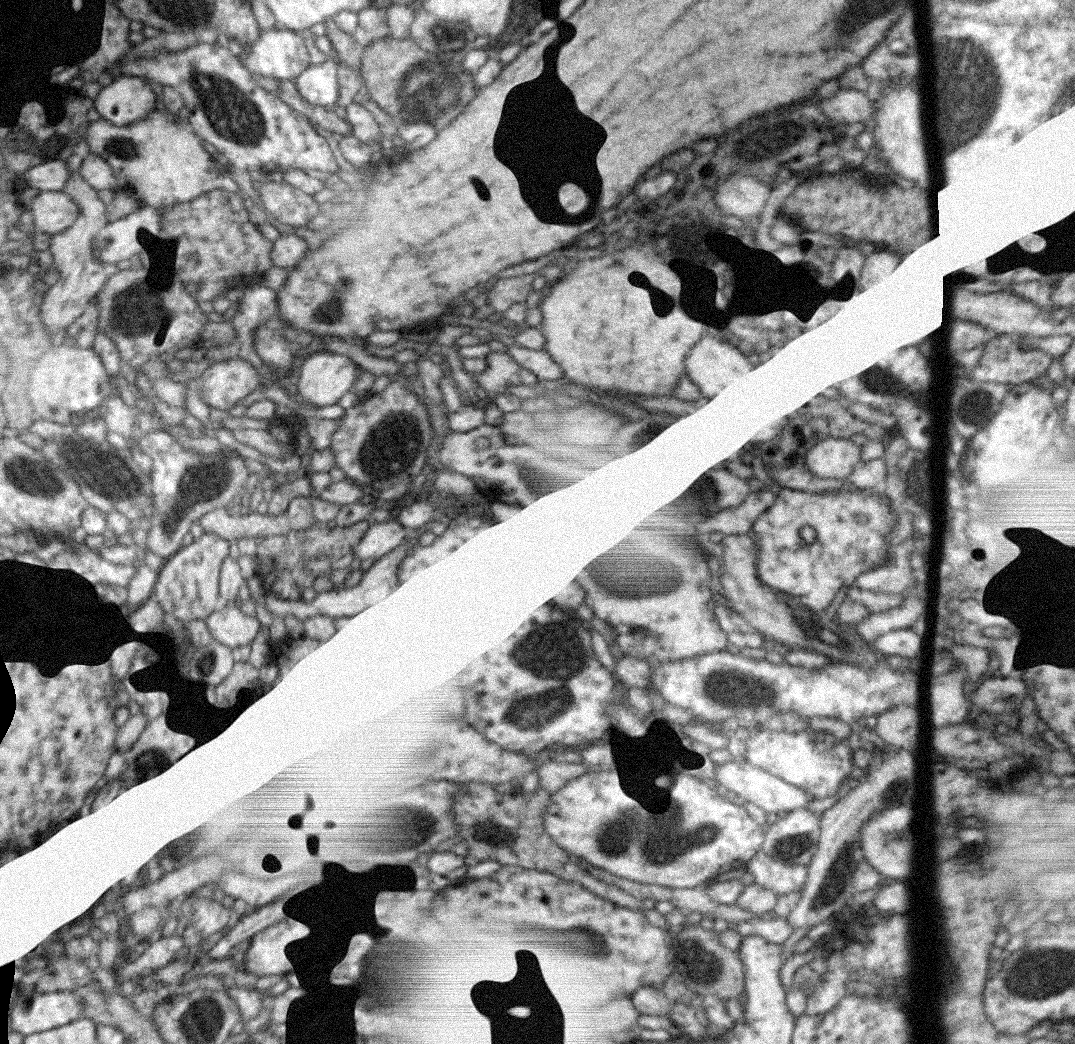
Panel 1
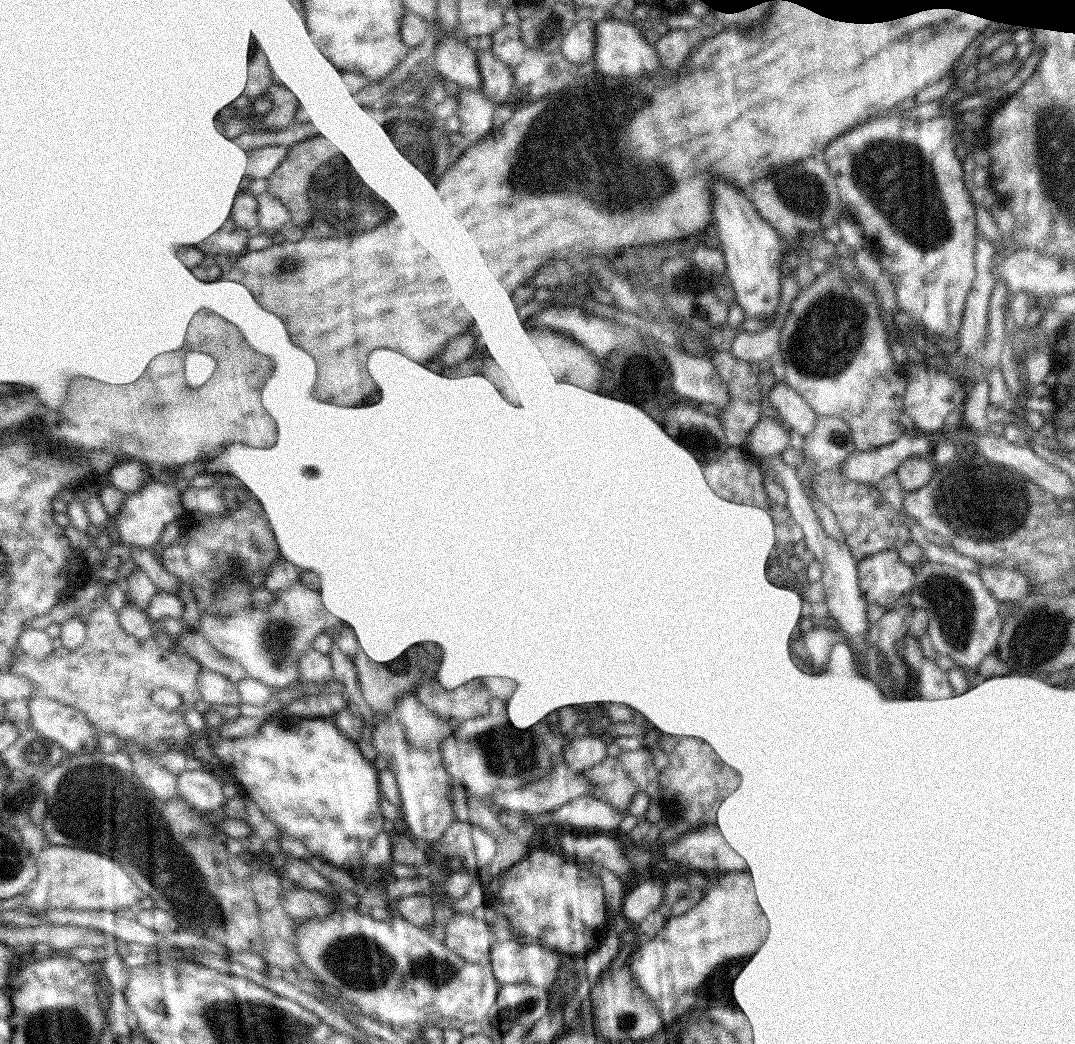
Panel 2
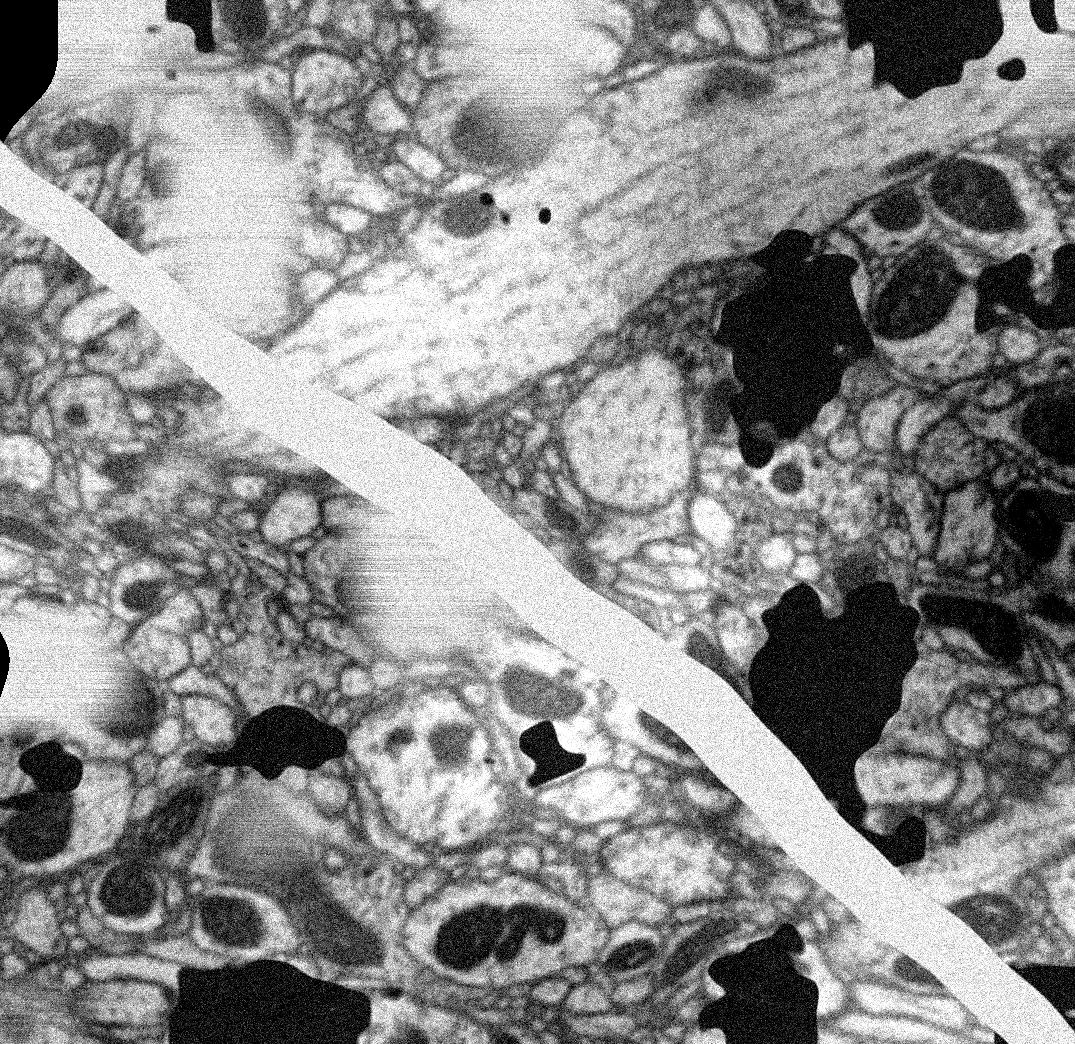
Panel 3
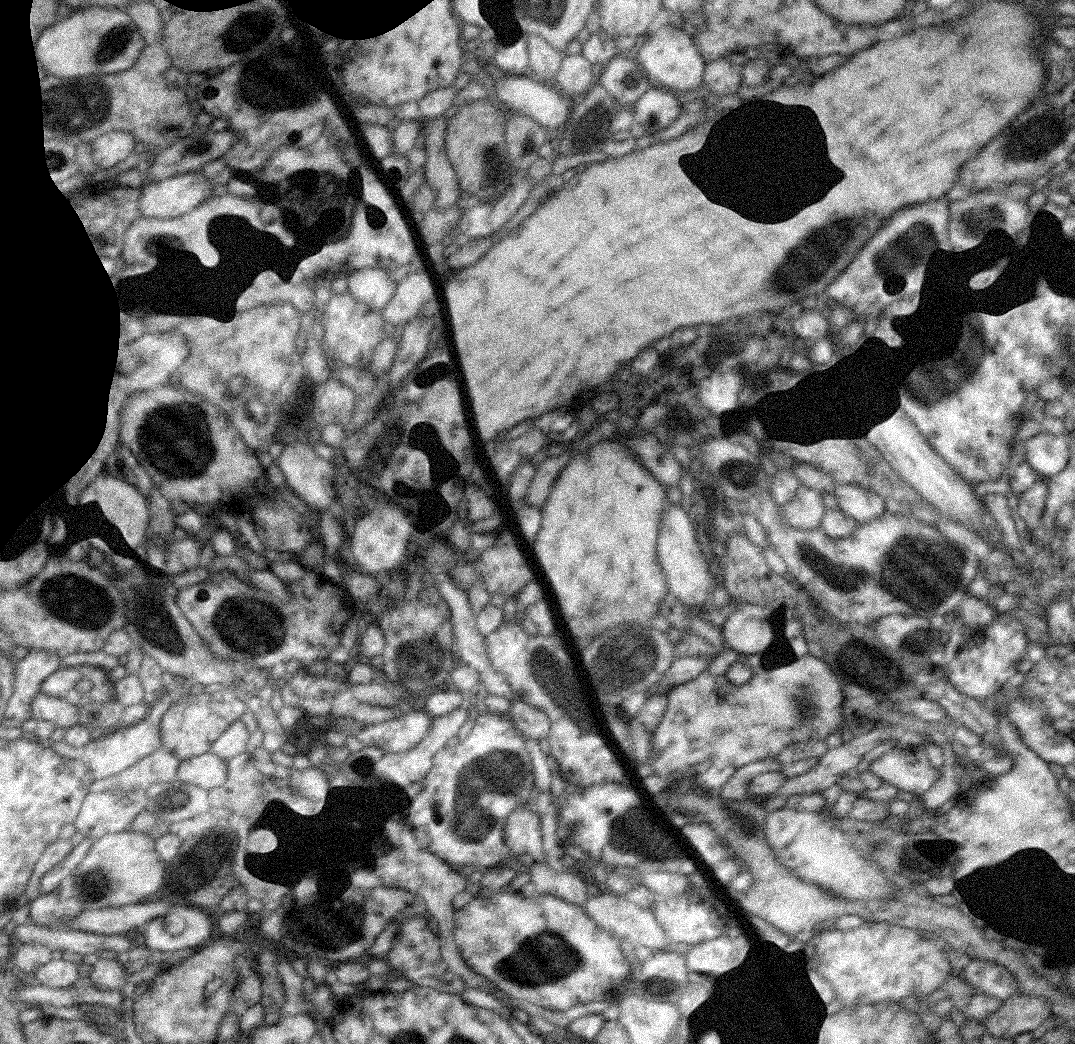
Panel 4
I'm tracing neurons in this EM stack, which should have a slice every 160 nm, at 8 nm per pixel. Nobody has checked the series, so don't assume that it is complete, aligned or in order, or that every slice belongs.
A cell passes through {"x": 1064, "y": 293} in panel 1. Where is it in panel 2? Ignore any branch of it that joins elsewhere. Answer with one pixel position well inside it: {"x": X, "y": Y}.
{"x": 916, "y": 471}

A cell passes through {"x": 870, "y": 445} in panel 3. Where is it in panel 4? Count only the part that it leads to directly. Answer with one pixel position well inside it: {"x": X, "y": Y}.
{"x": 861, "y": 505}

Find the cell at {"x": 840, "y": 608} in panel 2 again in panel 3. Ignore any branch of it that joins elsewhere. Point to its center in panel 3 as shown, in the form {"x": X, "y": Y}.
{"x": 924, "y": 506}

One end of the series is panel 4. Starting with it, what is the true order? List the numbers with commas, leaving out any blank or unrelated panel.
4, 1, 3, 2

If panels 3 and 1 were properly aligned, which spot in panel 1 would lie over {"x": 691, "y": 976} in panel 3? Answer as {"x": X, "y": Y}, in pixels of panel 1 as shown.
{"x": 863, "y": 859}

